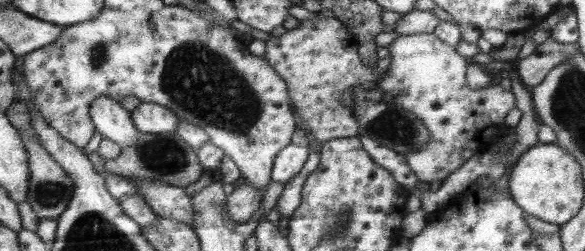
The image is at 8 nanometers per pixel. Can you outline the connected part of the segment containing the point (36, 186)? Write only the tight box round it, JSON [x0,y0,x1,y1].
[21,134,75,220]

